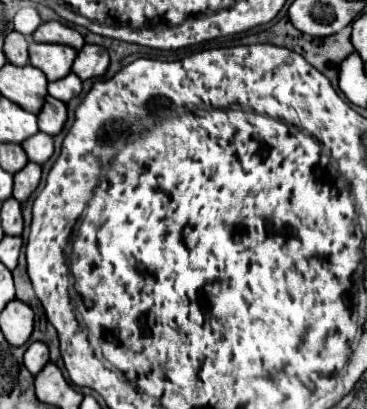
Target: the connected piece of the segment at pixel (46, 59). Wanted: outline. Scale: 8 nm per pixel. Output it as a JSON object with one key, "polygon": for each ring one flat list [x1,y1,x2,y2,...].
{"polygon":[[31,43,29,45,29,65,41,69,49,81,57,81,71,73,71,65,77,57,77,51,63,45]]}

